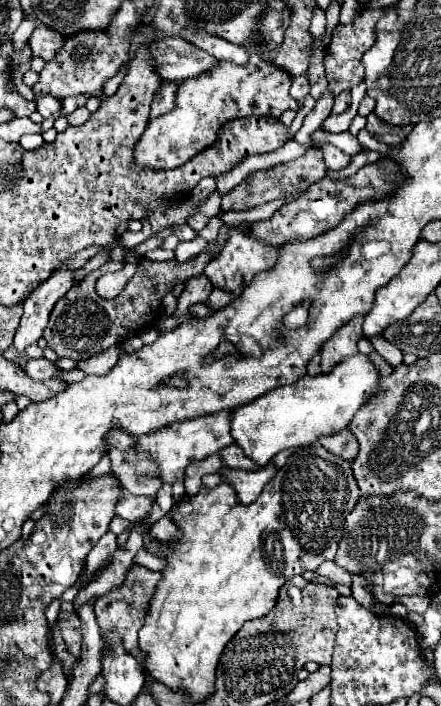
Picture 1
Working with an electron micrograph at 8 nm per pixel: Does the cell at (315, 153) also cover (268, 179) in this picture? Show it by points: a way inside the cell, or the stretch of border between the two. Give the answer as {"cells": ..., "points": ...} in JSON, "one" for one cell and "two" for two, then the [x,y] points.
{"cells":"one","points":[[274,178]]}

